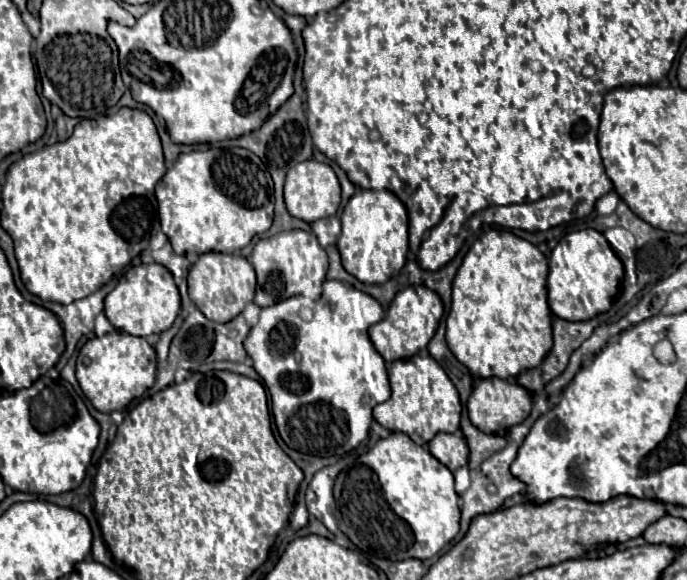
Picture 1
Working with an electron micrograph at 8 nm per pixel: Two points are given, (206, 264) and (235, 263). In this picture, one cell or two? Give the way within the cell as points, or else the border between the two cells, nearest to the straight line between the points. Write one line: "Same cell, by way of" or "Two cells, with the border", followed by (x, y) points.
Same cell, by way of (215, 260)

